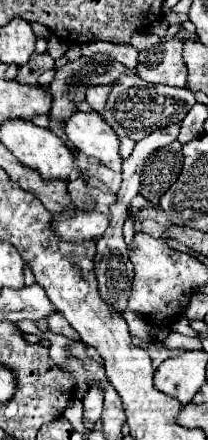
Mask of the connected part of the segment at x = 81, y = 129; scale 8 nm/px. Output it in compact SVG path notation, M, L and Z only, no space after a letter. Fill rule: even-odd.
M75 113L71 121L65 123L65 133L69 141L85 153L87 157L99 159L113 171L121 171L119 137L109 123L105 123L97 113Z

